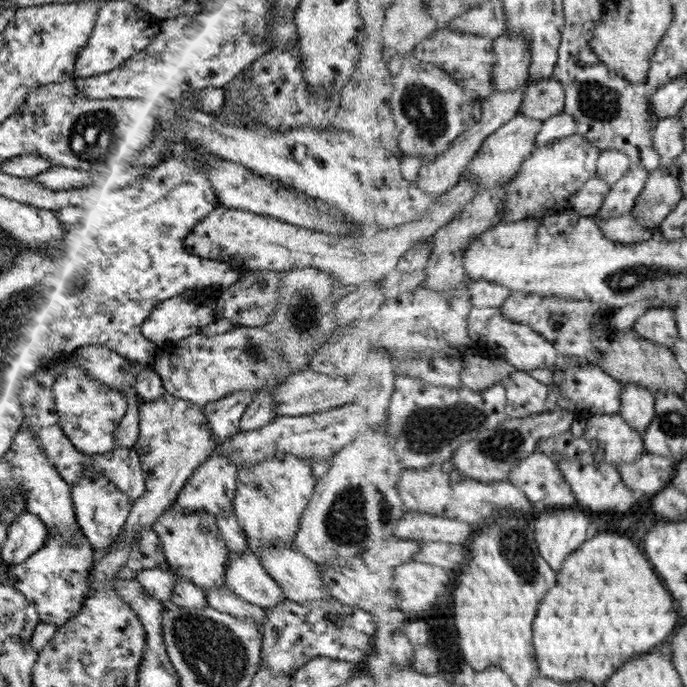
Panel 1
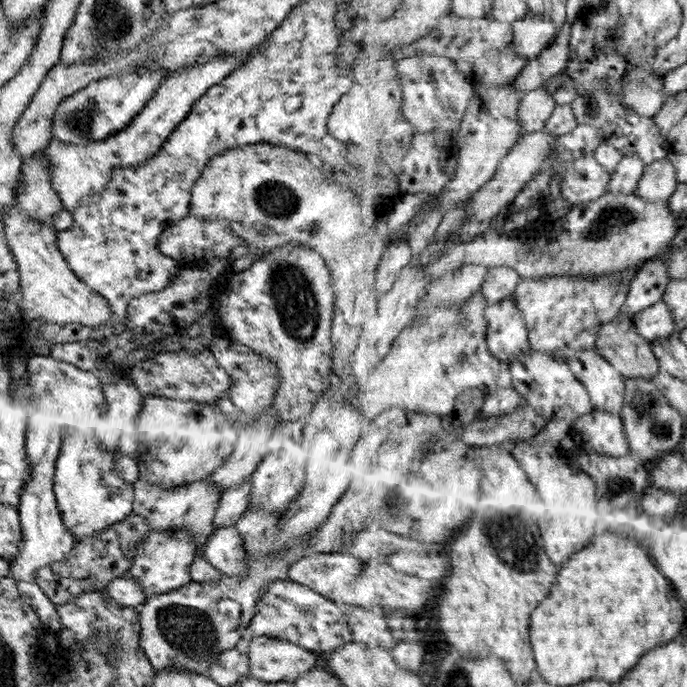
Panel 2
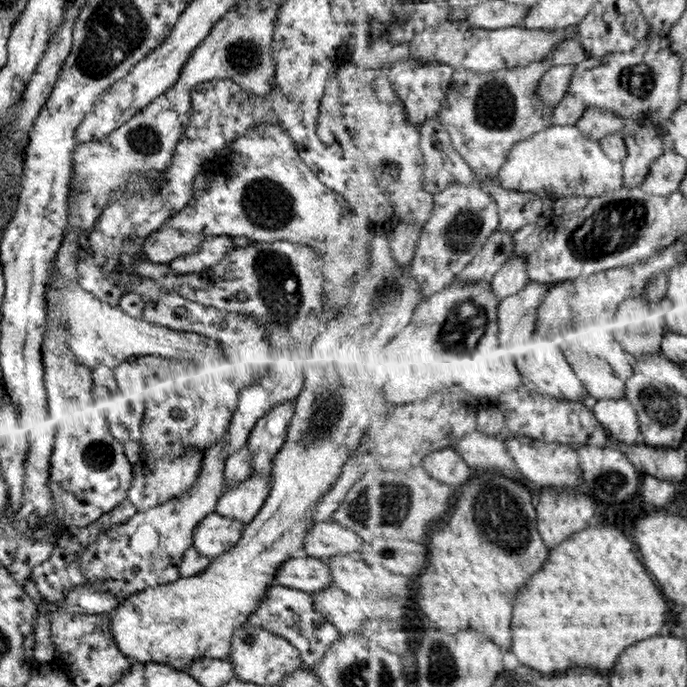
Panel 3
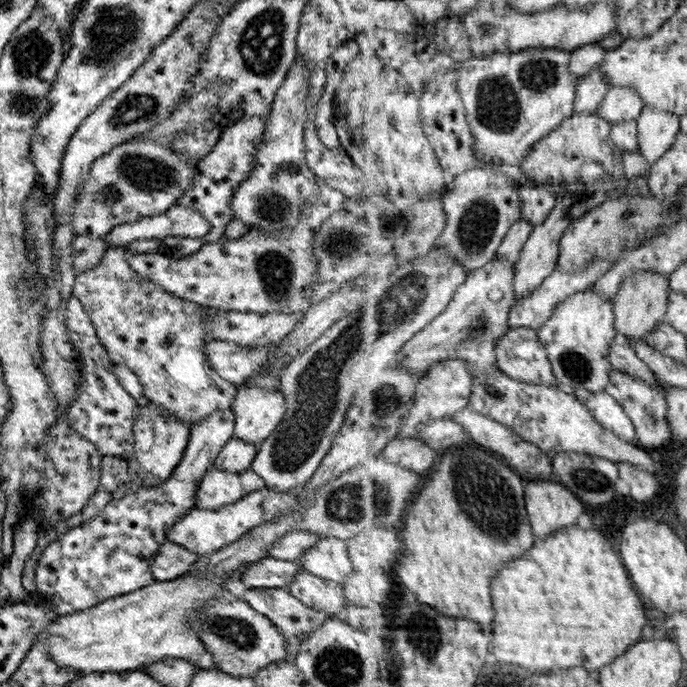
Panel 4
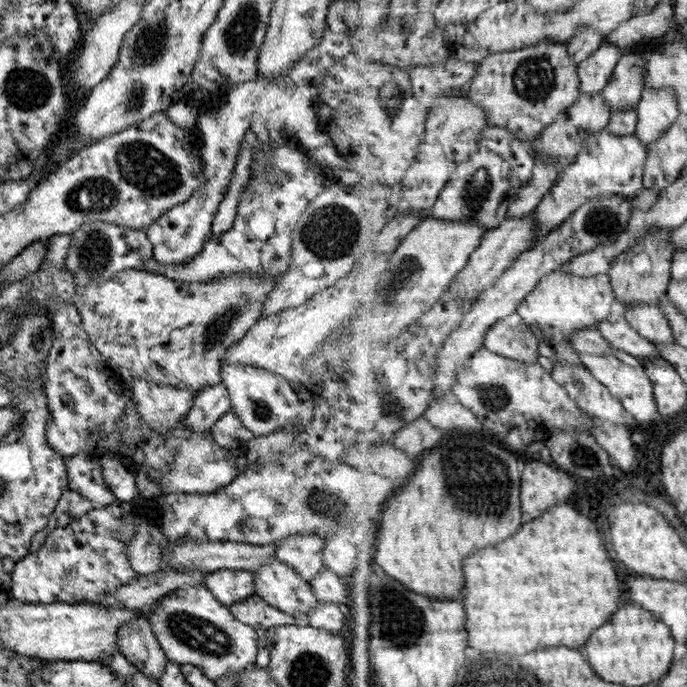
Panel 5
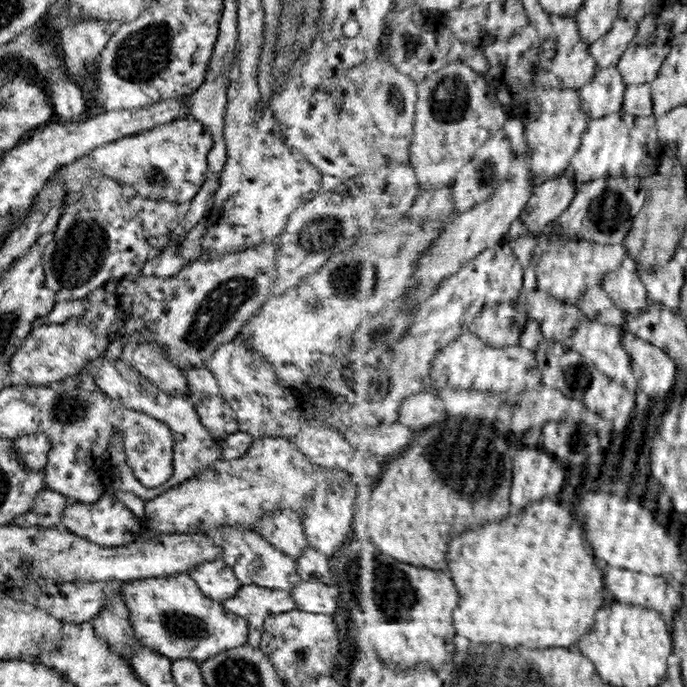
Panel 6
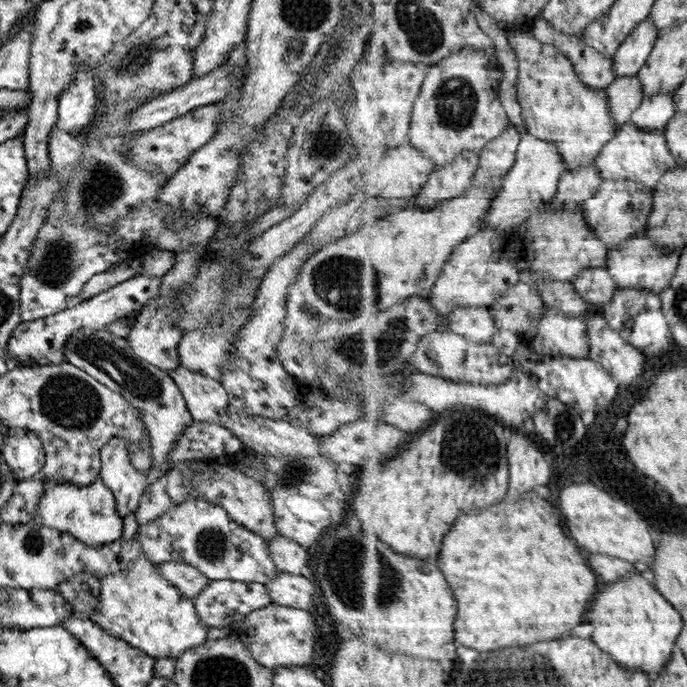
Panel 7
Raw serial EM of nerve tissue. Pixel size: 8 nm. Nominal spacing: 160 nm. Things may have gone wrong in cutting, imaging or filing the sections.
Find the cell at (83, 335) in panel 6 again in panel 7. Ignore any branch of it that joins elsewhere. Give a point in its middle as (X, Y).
(37, 343)

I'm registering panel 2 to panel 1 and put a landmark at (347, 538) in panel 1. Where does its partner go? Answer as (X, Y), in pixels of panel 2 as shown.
(348, 545)

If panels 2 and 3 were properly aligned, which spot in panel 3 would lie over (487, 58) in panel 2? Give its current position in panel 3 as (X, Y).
(477, 66)

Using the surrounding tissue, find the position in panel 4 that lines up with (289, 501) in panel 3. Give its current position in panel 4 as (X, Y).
(285, 504)

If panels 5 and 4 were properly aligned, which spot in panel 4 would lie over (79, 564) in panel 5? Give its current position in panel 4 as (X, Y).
(67, 571)

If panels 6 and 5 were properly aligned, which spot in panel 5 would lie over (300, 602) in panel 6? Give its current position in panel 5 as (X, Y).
(293, 614)

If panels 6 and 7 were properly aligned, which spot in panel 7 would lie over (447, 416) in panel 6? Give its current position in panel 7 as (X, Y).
(459, 423)

